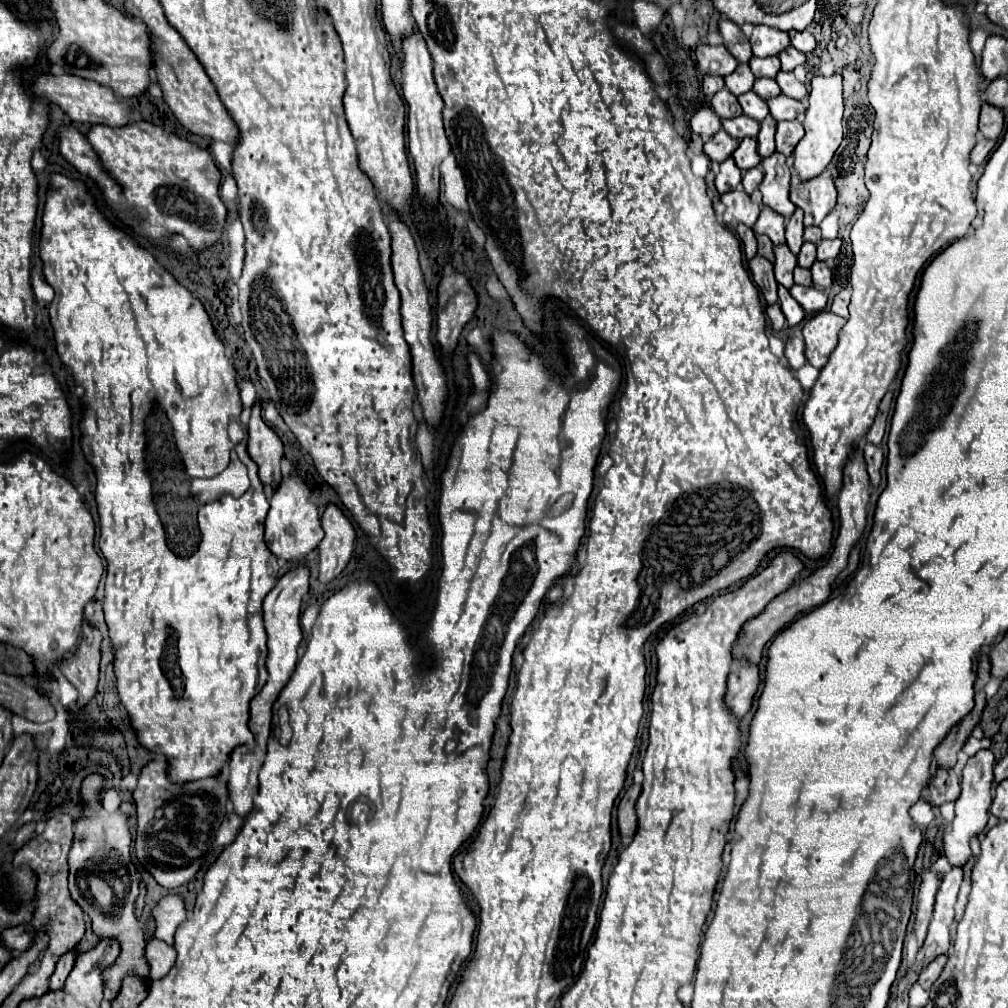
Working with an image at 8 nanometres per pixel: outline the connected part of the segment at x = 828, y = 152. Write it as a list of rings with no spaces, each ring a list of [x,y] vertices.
[[[814,76],[812,78],[812,92],[810,92],[810,106],[806,110],[804,128],[806,136],[798,142],[794,156],[796,156],[796,170],[800,180],[810,180],[824,172],[830,164],[836,148],[840,146],[844,132],[842,132],[842,114],[844,114],[844,100],[842,100],[842,76]]]

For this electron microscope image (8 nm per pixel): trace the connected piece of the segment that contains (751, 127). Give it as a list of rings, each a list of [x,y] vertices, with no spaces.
[[[736,116],[736,118],[730,118],[730,120],[724,120],[724,130],[734,136],[736,140],[742,140],[746,136],[752,136],[756,138],[758,136],[758,130],[760,130],[760,122],[748,118],[748,116]]]

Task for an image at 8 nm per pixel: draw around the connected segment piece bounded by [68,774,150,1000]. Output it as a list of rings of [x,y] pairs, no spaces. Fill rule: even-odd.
[[[88,776],[82,784],[84,796],[84,818],[74,824],[74,830],[84,836],[84,840],[74,842],[70,850],[70,878],[68,890],[72,900],[80,904],[80,908],[90,916],[92,932],[104,940],[116,940],[120,944],[118,960],[104,968],[104,990],[108,992],[108,1000],[116,998],[120,992],[120,984],[124,976],[138,976],[144,982],[150,982],[150,966],[146,960],[146,938],[144,928],[140,926],[134,914],[134,902],[138,898],[138,880],[136,880],[136,866],[130,858],[132,848],[132,834],[128,830],[128,816],[126,812],[108,814],[102,810],[98,802],[98,792],[106,780],[102,776]]]

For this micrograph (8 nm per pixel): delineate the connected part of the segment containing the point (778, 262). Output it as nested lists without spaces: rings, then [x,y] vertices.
[[[778,244],[774,246],[774,274],[776,274],[776,282],[782,284],[784,288],[790,288],[794,284],[792,280],[792,272],[796,268],[796,256],[788,250],[786,244]]]

